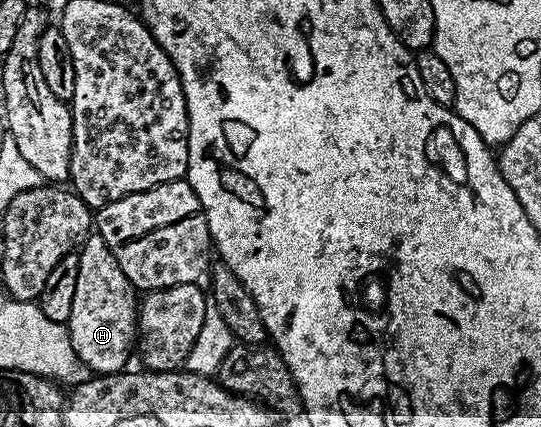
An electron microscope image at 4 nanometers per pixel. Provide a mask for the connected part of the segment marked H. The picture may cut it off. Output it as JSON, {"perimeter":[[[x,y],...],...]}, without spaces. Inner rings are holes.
{"perimeter":[[[93,232],[81,243],[77,254],[79,280],[75,280],[75,301],[67,323],[69,339],[82,367],[89,366],[94,375],[119,374],[126,369],[125,361],[135,350],[139,294],[123,276],[123,268],[111,256],[111,248]]]}

